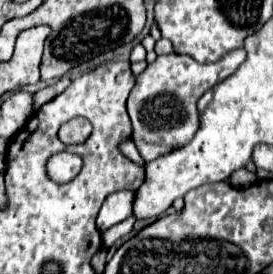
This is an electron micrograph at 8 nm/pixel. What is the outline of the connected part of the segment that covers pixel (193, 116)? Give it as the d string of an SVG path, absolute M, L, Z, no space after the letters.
M238 48L238 50L230 50L218 62L212 64L198 64L194 58L182 54L158 56L152 64L148 64L148 68L136 78L136 86L128 98L128 114L134 130L132 140L138 146L138 150L144 154L146 162L154 160L160 154L182 148L194 138L200 126L200 118L196 110L198 98L206 90L228 78L232 72L236 72L236 68L244 62L244 58L246 58L246 50Z

